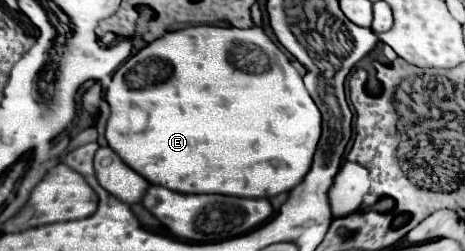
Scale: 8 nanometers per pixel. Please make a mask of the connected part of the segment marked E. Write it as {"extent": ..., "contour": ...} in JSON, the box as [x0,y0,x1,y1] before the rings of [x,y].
{"extent":[106,25,320,197],"contour":[[[194,25],[180,31],[170,31],[164,37],[148,43],[136,55],[126,59],[112,77],[110,87],[106,89],[106,101],[110,105],[110,119],[106,123],[106,143],[112,147],[126,165],[136,173],[148,179],[152,185],[162,185],[176,189],[178,193],[220,194],[234,197],[274,197],[294,189],[312,167],[312,157],[320,139],[320,111],[308,95],[300,73],[290,65],[288,57],[270,41],[270,37],[260,27],[252,29],[232,29],[232,27],[214,27],[214,25]]]}

